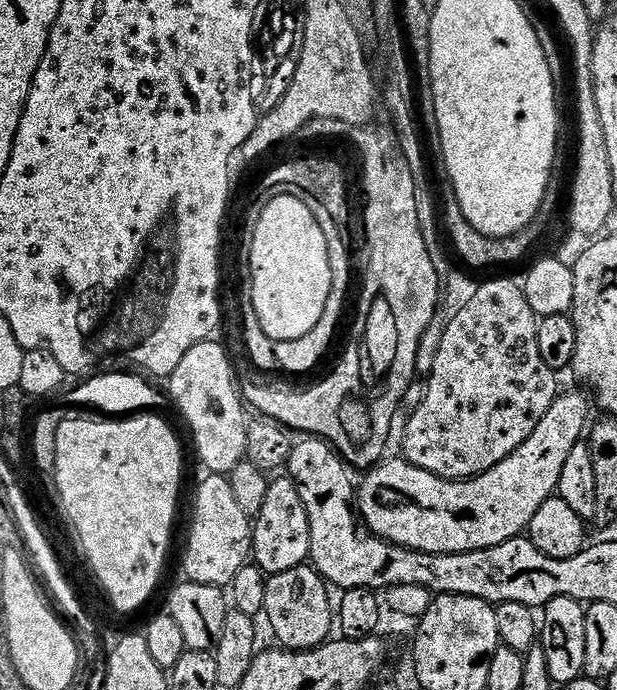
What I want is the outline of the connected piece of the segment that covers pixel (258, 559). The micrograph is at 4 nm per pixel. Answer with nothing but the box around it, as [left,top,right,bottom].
[251,479,310,576]

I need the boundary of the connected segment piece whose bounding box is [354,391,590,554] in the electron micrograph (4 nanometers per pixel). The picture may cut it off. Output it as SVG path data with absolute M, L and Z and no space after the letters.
M561 391L550 406L546 418L538 422L534 434L530 434L530 438L526 438L526 442L522 442L522 446L518 446L514 454L498 462L498 466L470 480L444 480L440 476L414 467L403 458L385 459L375 465L365 475L369 476L361 484L359 481L358 491L354 496L363 527L367 528L373 536L426 554L458 554L486 550L490 546L498 546L507 540L517 539L527 529L528 523L532 521L542 502L553 499L557 495L562 466L570 455L570 450L573 450L575 444L582 440L589 427L589 397L583 391L581 392Z

